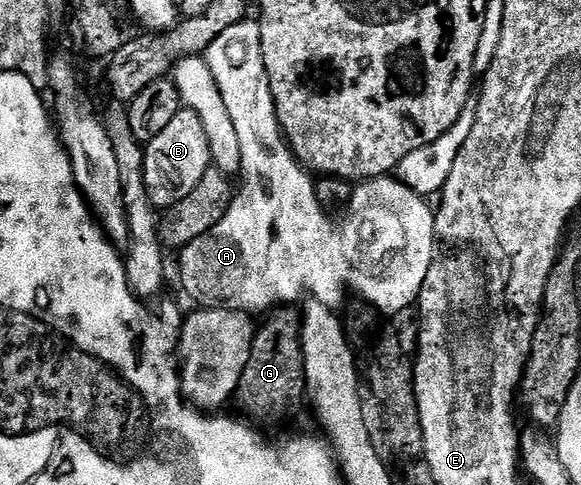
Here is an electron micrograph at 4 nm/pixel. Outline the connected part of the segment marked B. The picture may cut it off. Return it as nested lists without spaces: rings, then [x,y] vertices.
[[[182,107],[173,116],[172,121],[157,134],[151,143],[144,145],[145,153],[145,186],[148,189],[149,201],[157,210],[168,210],[178,200],[187,198],[199,182],[203,182],[203,174],[211,171],[210,146],[206,131],[199,122],[198,115],[190,108]]]

